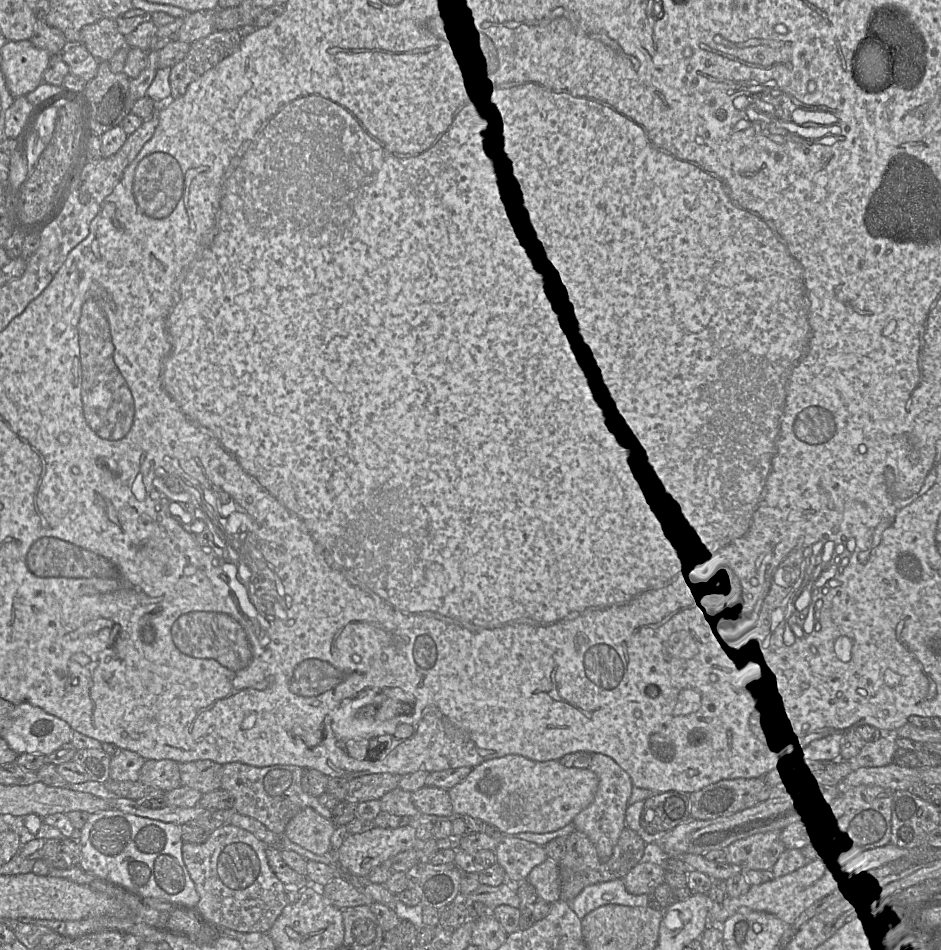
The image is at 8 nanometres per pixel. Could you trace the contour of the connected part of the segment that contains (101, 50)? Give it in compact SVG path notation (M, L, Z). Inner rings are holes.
M106 17L85 25L80 31L80 43L99 62L109 62L125 46L125 39L126 36L118 30L116 20Z

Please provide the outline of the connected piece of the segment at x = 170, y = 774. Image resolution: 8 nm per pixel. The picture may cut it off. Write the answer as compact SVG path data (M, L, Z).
M171 759L146 760L137 781L163 791L171 791L182 785L179 764Z

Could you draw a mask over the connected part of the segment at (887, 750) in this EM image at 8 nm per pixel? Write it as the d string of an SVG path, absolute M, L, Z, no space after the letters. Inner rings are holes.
M883 734L877 741L866 742L858 755L848 763L853 770L862 767L882 767L893 763L898 749L895 738Z

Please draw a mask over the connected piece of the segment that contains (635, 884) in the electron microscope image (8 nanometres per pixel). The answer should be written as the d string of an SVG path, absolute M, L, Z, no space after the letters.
M641 861L623 878L626 890L634 895L648 895L665 882L666 870L658 863Z

